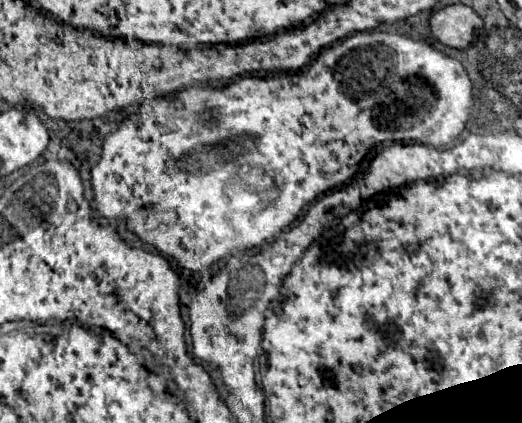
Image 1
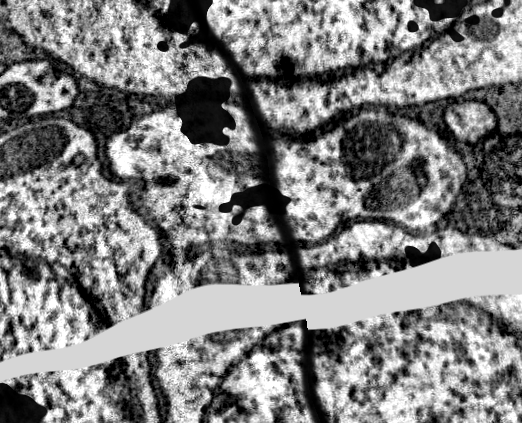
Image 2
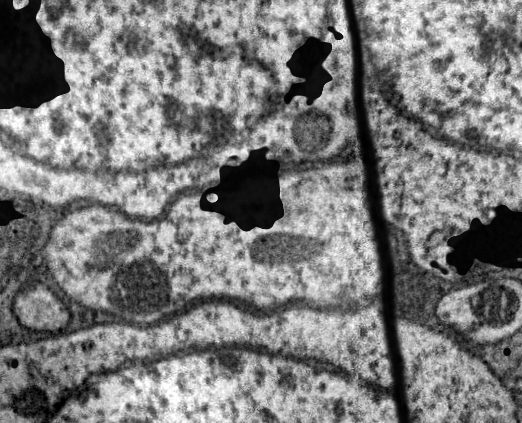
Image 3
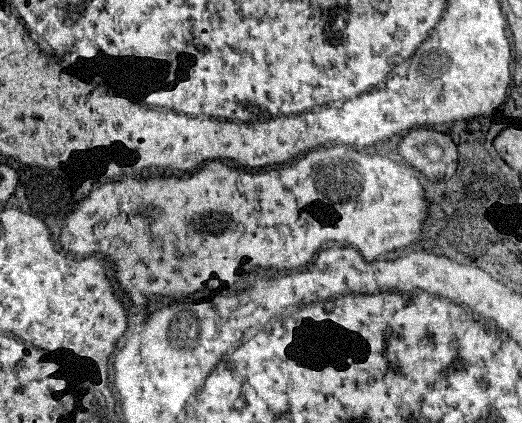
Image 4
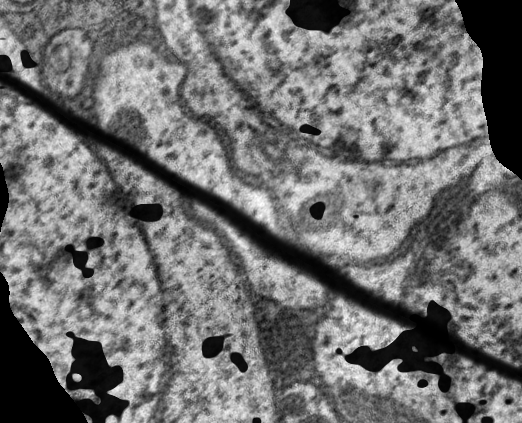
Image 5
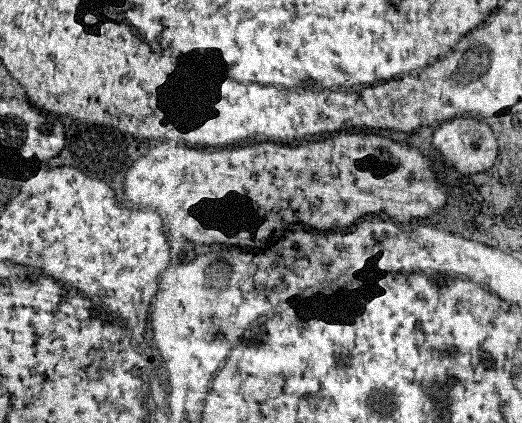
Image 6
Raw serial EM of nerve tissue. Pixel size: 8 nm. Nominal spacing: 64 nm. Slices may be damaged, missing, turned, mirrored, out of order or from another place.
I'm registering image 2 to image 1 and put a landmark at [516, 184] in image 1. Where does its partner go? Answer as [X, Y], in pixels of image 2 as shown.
[499, 330]

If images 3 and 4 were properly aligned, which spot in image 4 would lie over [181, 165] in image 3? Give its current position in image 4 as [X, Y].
[307, 300]

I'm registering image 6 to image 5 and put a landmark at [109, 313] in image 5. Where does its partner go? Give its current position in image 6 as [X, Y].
[220, 18]

